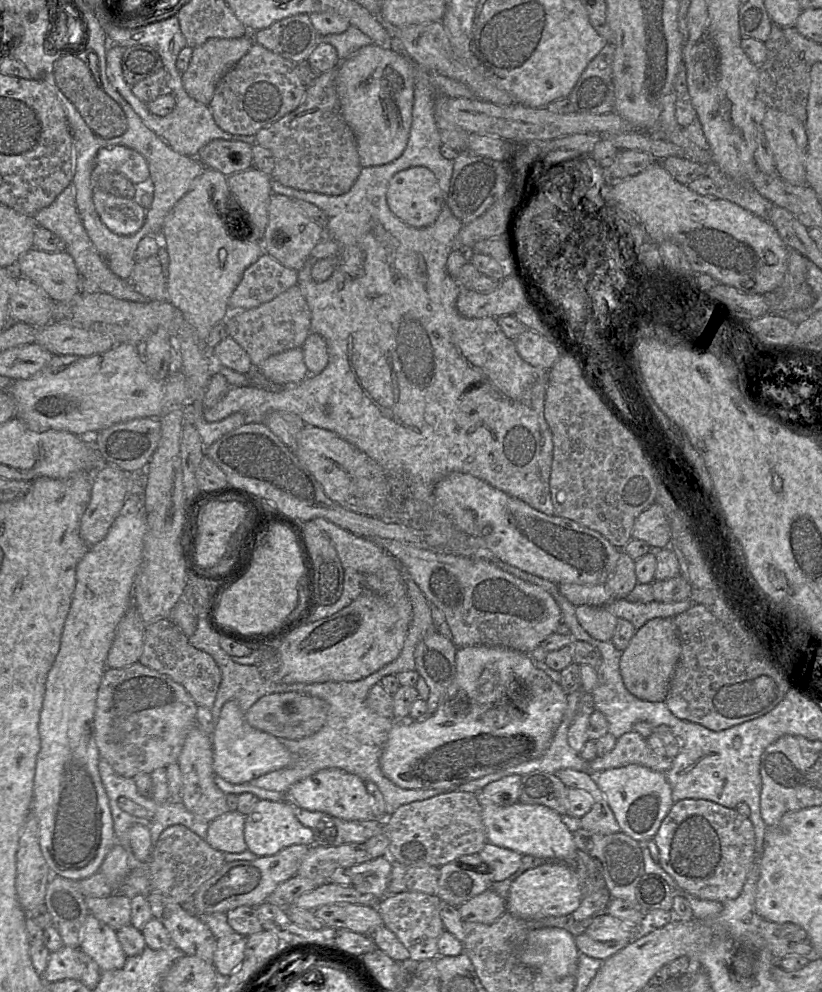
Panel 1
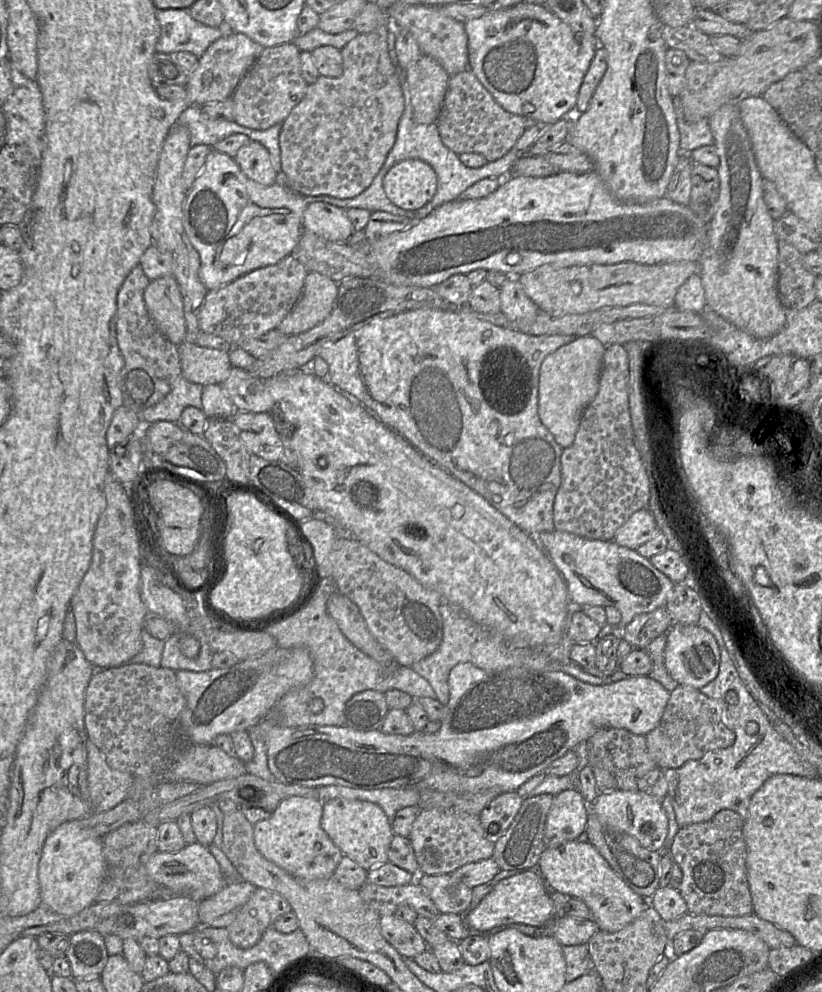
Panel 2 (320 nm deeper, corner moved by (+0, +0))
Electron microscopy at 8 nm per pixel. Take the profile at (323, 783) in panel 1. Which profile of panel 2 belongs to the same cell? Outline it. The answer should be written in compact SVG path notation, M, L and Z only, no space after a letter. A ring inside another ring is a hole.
M334 798L323 803L321 827L330 840L364 870L388 862L388 851L394 836L384 811L375 803Z

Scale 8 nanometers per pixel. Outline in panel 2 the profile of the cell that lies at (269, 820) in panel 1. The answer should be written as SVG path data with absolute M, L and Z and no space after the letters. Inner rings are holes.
M291 796L282 800L269 818L253 825L257 850L264 858L296 878L331 877L343 853L321 827L323 803L317 797Z

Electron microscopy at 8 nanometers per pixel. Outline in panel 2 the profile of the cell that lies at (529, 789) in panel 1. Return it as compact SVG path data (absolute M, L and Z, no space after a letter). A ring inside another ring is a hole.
M538 794L523 799L521 807L511 825L494 844L492 858L501 870L531 868L538 864L545 848L545 825L548 812L553 802L550 794Z

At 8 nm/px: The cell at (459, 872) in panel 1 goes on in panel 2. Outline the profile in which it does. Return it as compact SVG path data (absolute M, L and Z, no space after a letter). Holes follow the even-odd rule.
M419 874L416 881L442 914L463 915L471 904L472 889L451 874Z

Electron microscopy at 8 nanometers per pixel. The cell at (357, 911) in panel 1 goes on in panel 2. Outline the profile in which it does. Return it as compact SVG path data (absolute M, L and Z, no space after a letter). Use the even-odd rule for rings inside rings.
M395 915L381 916L379 925L382 936L404 959L413 959L428 949L413 925L398 919Z

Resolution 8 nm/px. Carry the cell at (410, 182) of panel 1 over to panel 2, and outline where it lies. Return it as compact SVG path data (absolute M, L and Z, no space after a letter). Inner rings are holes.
M407 159L398 162L386 173L383 187L393 204L414 212L435 195L437 175L429 164L419 159Z

